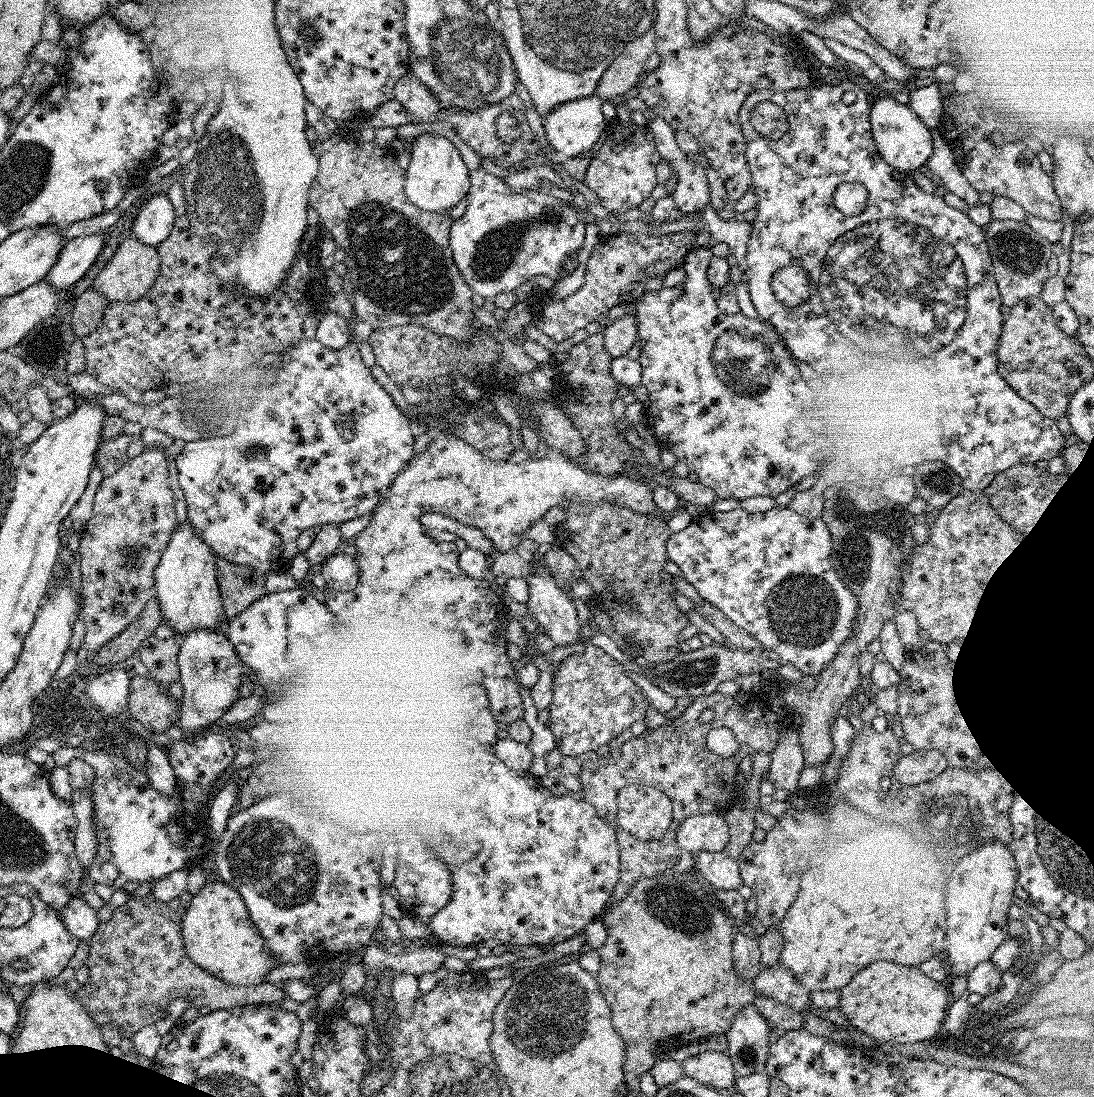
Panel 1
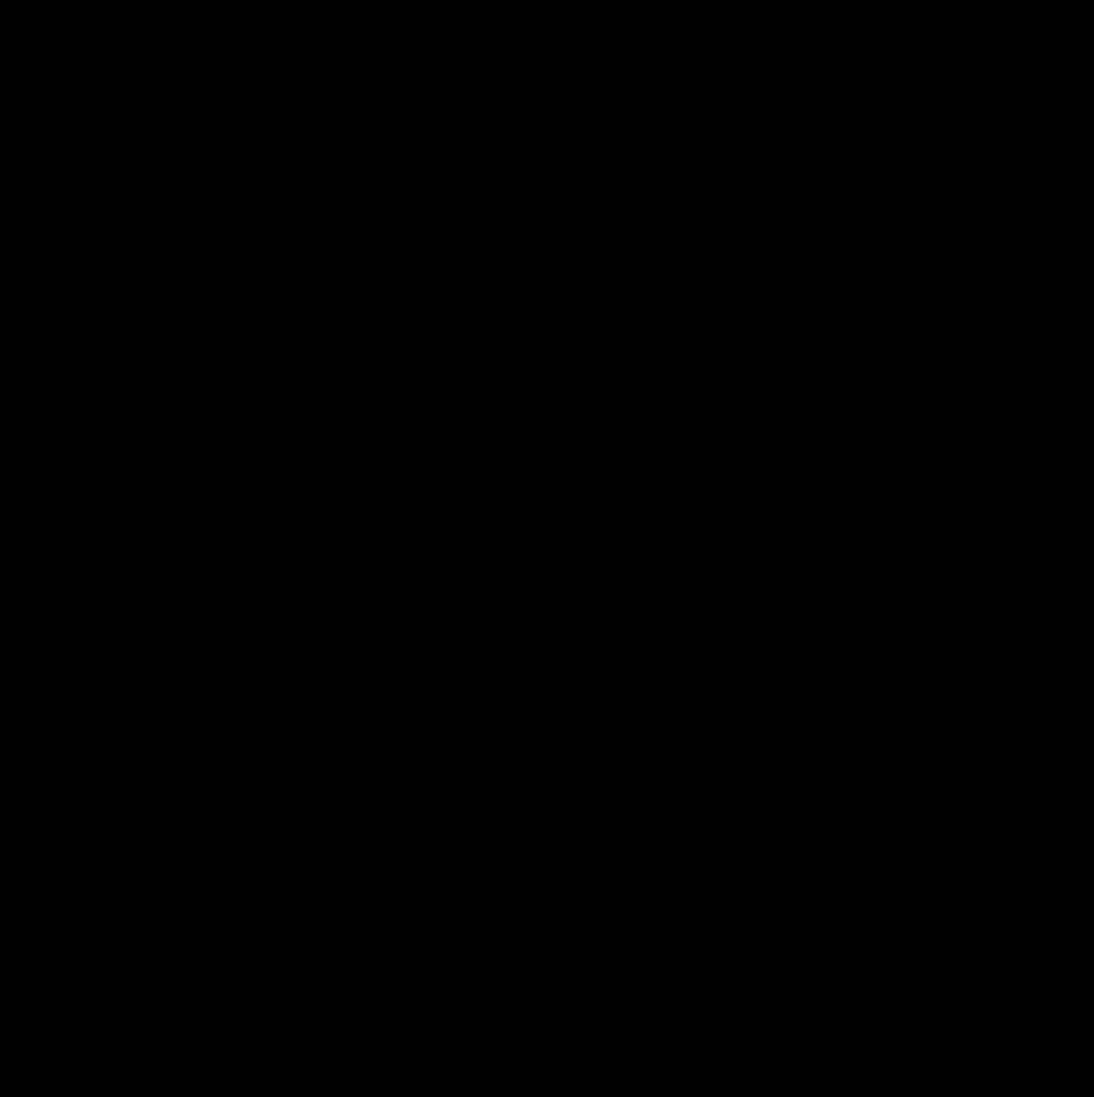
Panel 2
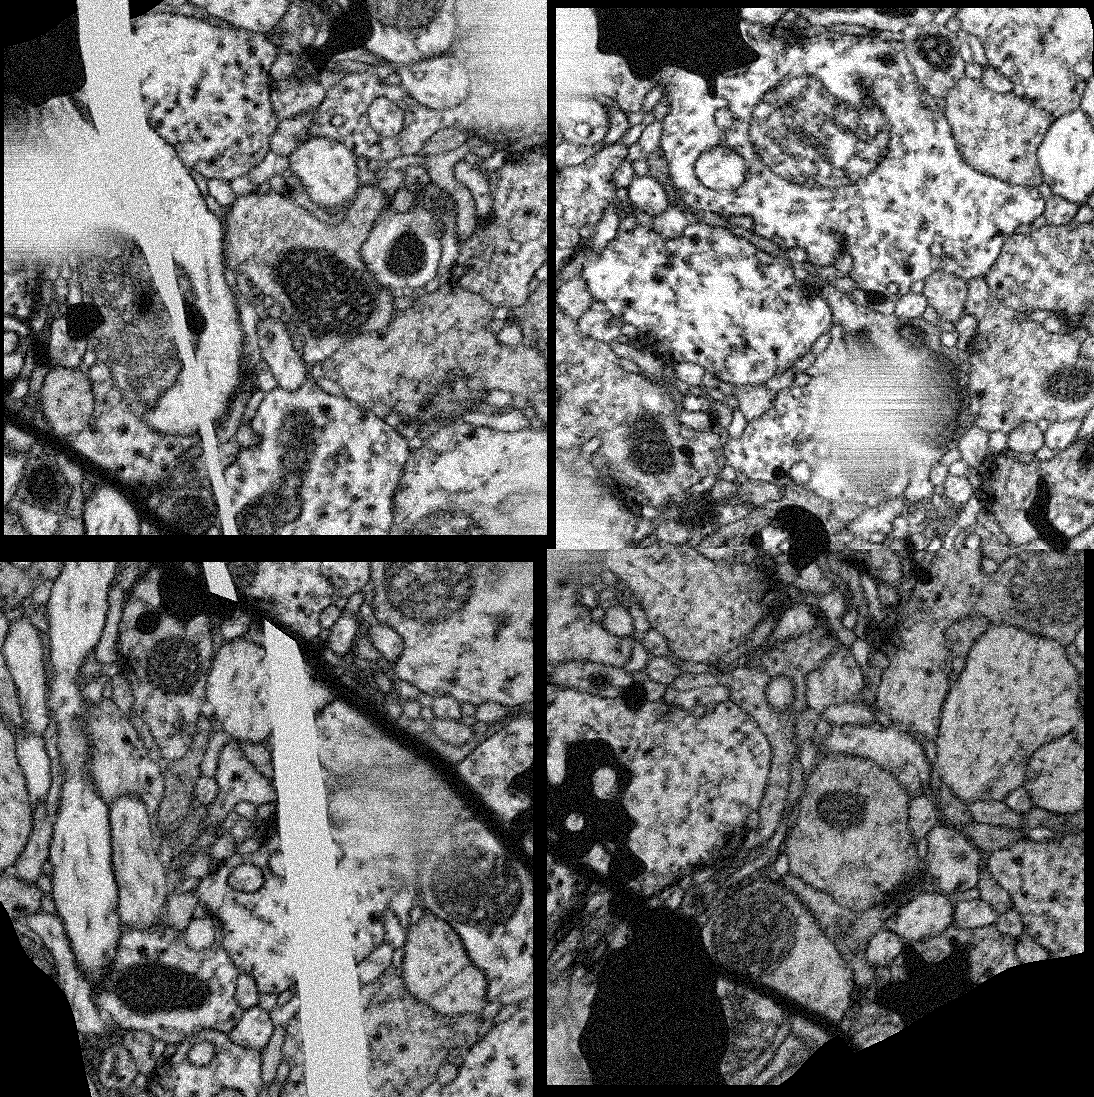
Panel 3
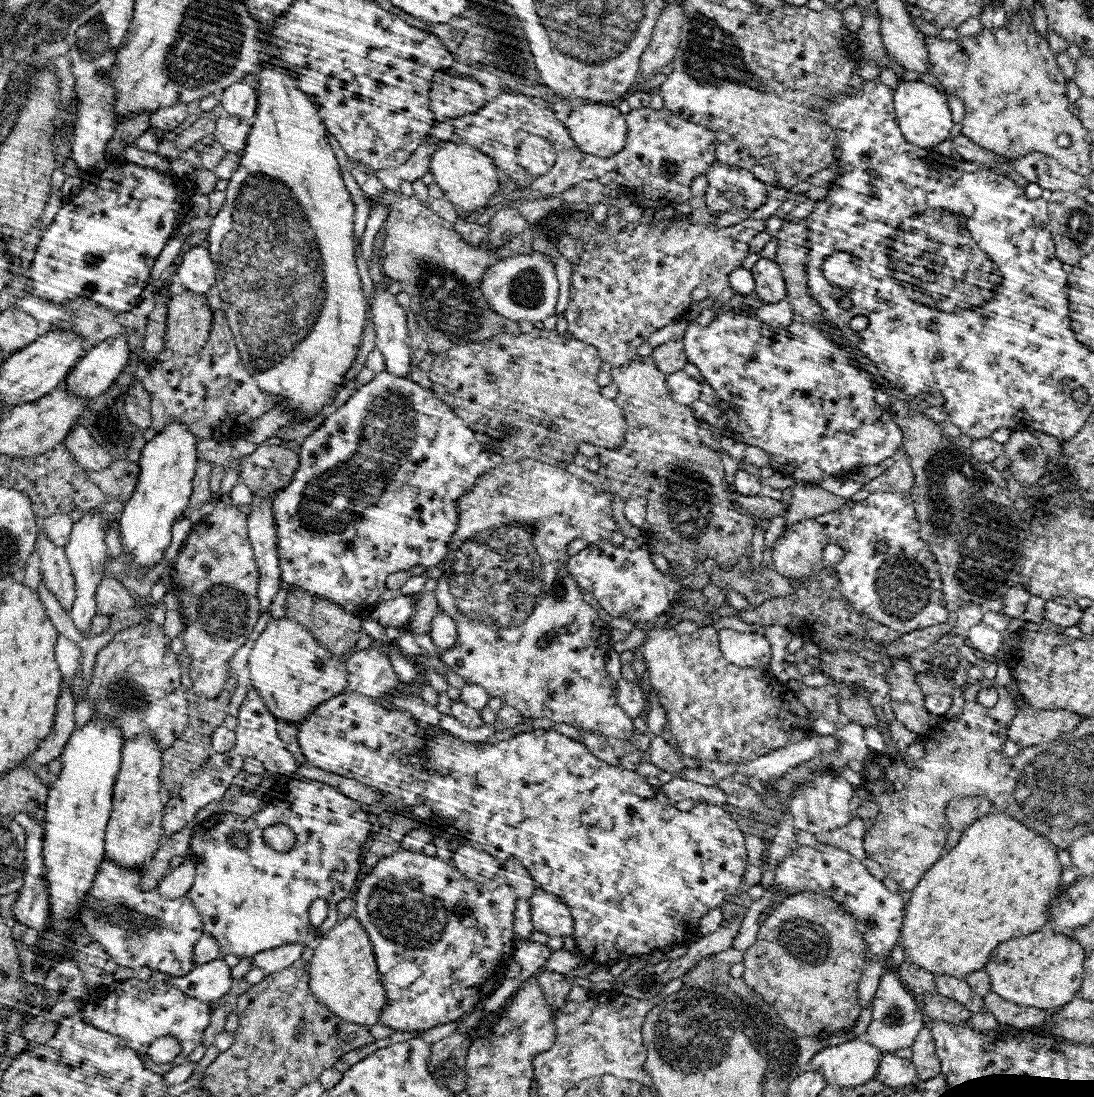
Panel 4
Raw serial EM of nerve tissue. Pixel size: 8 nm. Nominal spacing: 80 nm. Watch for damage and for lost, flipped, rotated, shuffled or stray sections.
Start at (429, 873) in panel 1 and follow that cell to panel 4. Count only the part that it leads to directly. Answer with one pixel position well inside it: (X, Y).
(552, 917)

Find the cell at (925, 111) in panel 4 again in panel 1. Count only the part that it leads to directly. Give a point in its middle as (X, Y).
(904, 141)

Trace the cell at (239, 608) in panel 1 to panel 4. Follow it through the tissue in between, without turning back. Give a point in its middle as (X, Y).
(336, 629)

